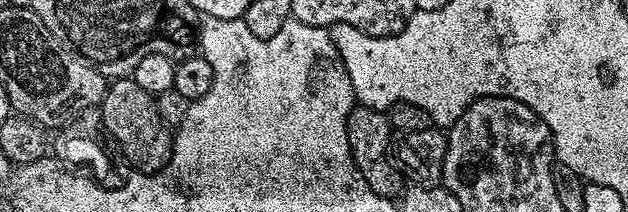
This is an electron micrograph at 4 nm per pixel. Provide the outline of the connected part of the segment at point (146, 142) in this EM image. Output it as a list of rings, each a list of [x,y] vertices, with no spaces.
[[[133,76],[119,77],[107,84],[100,108],[103,130],[114,140],[119,153],[138,173],[158,173],[165,165],[169,165],[170,155],[174,152],[174,137],[171,126],[166,125],[164,119],[160,119],[160,111],[156,111],[155,94],[144,91],[144,87],[136,87]]]

